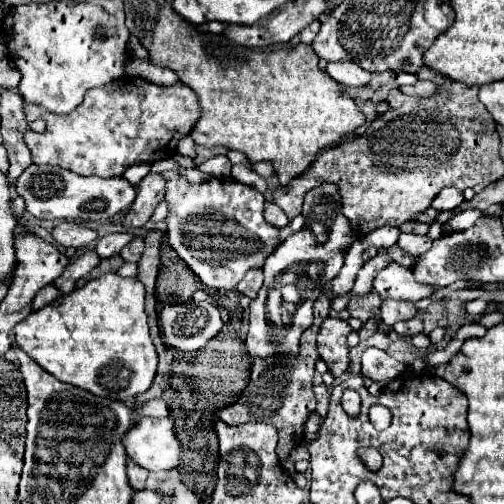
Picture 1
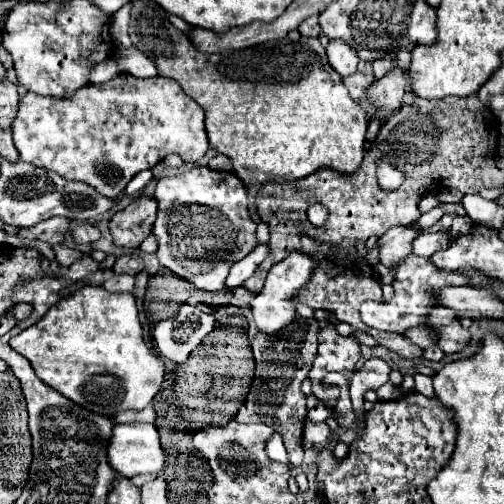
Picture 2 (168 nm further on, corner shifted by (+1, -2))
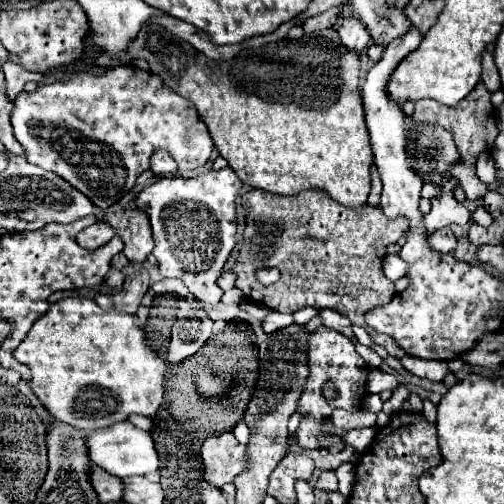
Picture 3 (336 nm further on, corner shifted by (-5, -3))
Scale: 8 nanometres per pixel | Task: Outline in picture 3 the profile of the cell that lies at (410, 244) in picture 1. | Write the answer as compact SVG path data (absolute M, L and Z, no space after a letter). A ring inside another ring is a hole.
M445 227L445 229L435 231L435 235L431 235L431 237L427 239L427 243L429 243L429 247L431 247L433 251L447 255L447 253L453 253L453 251L455 251L457 239L455 239L453 231L451 231L449 227Z

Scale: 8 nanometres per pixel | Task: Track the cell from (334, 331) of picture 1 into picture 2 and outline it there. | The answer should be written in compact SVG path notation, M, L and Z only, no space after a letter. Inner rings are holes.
M333 326L321 328L319 350L317 350L313 368L309 370L313 396L317 396L327 406L335 406L339 392L335 388L323 388L319 384L319 378L325 372L341 372L347 378L347 382L351 382L351 376L355 372L355 364L359 358L361 358L361 350L355 338L341 336Z

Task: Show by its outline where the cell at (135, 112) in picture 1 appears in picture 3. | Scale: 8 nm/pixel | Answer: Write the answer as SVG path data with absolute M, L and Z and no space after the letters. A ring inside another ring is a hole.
M135 65L113 67L101 77L83 71L73 81L47 83L33 93L23 91L15 99L11 123L15 139L23 145L29 163L57 173L75 189L83 191L101 209L107 209L131 191L137 177L149 169L151 155L157 149L165 149L177 161L181 171L203 167L213 151L213 139L207 131L207 125L199 119L193 103L171 91L159 79L159 75L141 71Z

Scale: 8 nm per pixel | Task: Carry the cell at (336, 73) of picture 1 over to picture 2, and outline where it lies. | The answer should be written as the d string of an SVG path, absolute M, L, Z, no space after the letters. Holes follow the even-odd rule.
M339 38L329 40L327 44L327 56L329 56L329 64L343 76L351 76L353 72L357 72L357 54L353 54L353 48L347 42L341 42Z

